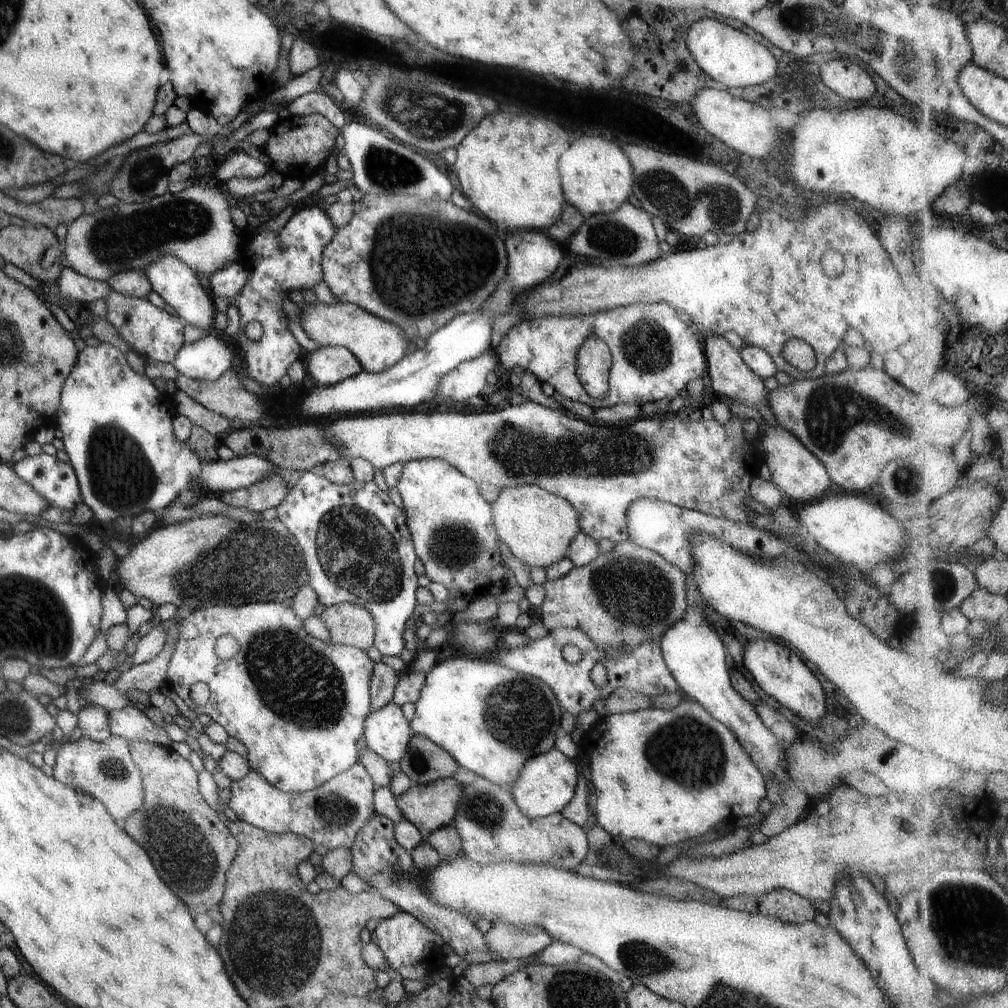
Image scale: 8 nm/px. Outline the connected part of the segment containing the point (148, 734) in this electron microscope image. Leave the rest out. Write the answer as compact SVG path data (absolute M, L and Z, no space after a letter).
M131 705L121 709L109 709L106 712L106 718L110 735L165 747L168 747L171 742L163 729L155 727L143 711L136 710Z

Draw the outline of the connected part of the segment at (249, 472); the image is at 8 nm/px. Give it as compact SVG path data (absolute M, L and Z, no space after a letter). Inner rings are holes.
M99 343L97 346L85 346L78 352L77 361L71 368L67 379L62 387L60 393L59 405L57 413L54 417L52 424L55 428L61 431L61 441L63 441L63 451L69 457L69 463L74 471L76 480L78 481L79 493L84 504L92 511L92 515L102 523L110 523L120 517L133 518L139 515L141 512L151 510L156 516L166 508L181 492L185 492L187 495L192 495L192 491L189 488L189 482L194 480L197 483L197 493L211 494L216 496L224 491L231 491L237 488L247 487L251 484L257 483L257 480L268 478L273 472L280 473L279 468L276 468L268 459L263 459L254 455L234 457L227 461L219 461L216 459L214 462L202 462L196 458L192 450L187 447L185 443L177 443L173 437L171 431L171 420L177 415L175 400L172 398L169 392L159 394L157 390L152 386L151 380L147 377L141 377L127 365L126 356L120 354L113 346L109 344Z

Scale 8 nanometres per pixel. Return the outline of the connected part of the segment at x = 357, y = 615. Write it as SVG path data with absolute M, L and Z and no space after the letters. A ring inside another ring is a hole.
M334 603L320 607L318 618L328 633L328 643L350 645L361 651L372 646L374 627L365 608L351 603Z

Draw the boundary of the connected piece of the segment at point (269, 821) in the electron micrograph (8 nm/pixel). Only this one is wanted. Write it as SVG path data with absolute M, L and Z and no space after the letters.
M357 762L318 788L306 792L276 790L251 768L240 780L231 781L228 789L231 792L228 805L237 820L275 835L292 833L301 836L326 851L349 849L356 833L376 814L373 808L375 788L363 766Z

